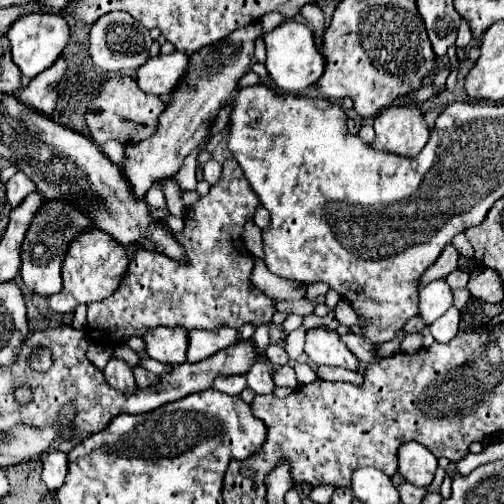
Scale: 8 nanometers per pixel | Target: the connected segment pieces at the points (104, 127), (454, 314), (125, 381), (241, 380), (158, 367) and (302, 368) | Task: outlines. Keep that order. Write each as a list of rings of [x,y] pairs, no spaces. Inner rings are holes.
[[[113,76],[101,88],[101,94],[89,104],[87,124],[91,130],[91,138],[97,144],[107,142],[109,138],[119,140],[123,144],[137,144],[157,130],[157,118],[165,110],[165,102],[159,96],[145,94],[137,88],[137,80],[133,76]]]
[[[451,306],[429,328],[431,328],[431,334],[437,342],[449,342],[457,334],[457,328],[459,328],[459,310],[455,306]]]
[[[109,360],[105,370],[103,370],[107,382],[121,390],[121,392],[133,392],[137,386],[135,386],[135,380],[133,380],[133,372],[129,368],[129,364],[121,364],[121,360]]]
[[[221,376],[215,380],[213,388],[215,390],[221,390],[225,394],[241,394],[241,390],[247,386],[247,380],[245,376]]]
[[[140,355],[140,362],[139,366],[149,370],[150,372],[154,373],[155,375],[162,375],[169,370],[171,370],[171,366],[168,364],[161,364],[160,362],[157,362],[156,360],[153,360],[149,357],[143,357],[144,355]]]
[[[297,362],[295,364],[295,372],[297,372],[297,382],[303,386],[303,384],[309,384],[309,382],[313,382],[315,378],[317,378],[317,374],[315,374],[315,370],[309,366],[309,364],[305,364],[305,362]]]

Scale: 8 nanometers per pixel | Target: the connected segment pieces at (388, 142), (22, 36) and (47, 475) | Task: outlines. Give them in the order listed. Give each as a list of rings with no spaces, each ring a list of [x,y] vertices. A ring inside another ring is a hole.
[[[415,104],[387,106],[377,114],[373,148],[401,156],[417,156],[429,140],[429,128],[423,112]]]
[[[25,14],[19,20],[15,20],[15,24],[11,24],[9,32],[9,42],[11,42],[11,54],[13,54],[13,62],[19,66],[19,70],[29,76],[35,78],[39,72],[47,70],[63,52],[63,48],[67,46],[69,40],[69,26],[67,22],[57,16],[57,14]]]
[[[51,452],[45,460],[43,460],[43,482],[47,484],[49,490],[57,490],[61,488],[61,484],[65,482],[67,476],[67,454],[65,452]]]

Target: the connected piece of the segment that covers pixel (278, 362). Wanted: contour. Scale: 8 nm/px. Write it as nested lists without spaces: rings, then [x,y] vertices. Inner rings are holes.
[[[271,344],[265,354],[267,354],[267,360],[271,360],[275,366],[283,366],[289,362],[289,356],[281,344]]]

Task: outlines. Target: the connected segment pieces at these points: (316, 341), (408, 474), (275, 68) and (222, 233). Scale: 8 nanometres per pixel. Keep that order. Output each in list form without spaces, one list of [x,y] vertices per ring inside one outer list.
[[[311,328],[307,330],[305,354],[317,366],[341,366],[347,370],[359,370],[359,360],[349,352],[349,348],[341,342],[335,330]]]
[[[405,442],[399,448],[399,474],[415,484],[415,486],[429,486],[435,478],[437,458],[417,442]]]
[[[283,22],[281,26],[277,26],[275,30],[267,32],[265,36],[265,44],[267,44],[267,70],[269,76],[273,78],[273,82],[289,92],[289,94],[299,94],[303,92],[307,86],[315,84],[325,68],[325,60],[321,56],[321,52],[317,50],[315,42],[313,42],[313,32],[301,24],[301,22]]]
[[[227,160],[223,164],[223,176],[221,180],[211,186],[209,194],[205,198],[199,198],[197,206],[187,208],[185,214],[185,230],[181,234],[175,234],[179,244],[187,252],[187,262],[175,262],[169,260],[165,254],[153,252],[153,250],[137,250],[127,276],[121,280],[119,288],[105,300],[101,302],[91,302],[87,304],[87,326],[89,334],[95,340],[107,342],[107,346],[115,348],[117,336],[143,336],[149,328],[155,326],[169,326],[169,328],[201,328],[201,330],[217,330],[221,326],[233,326],[241,328],[245,322],[253,322],[255,326],[259,324],[269,324],[271,316],[275,314],[273,300],[267,298],[263,292],[255,290],[249,284],[249,274],[253,270],[253,254],[245,248],[243,244],[243,224],[253,218],[257,210],[259,198],[249,186],[249,182],[243,176],[243,170],[239,168],[237,160]]]

